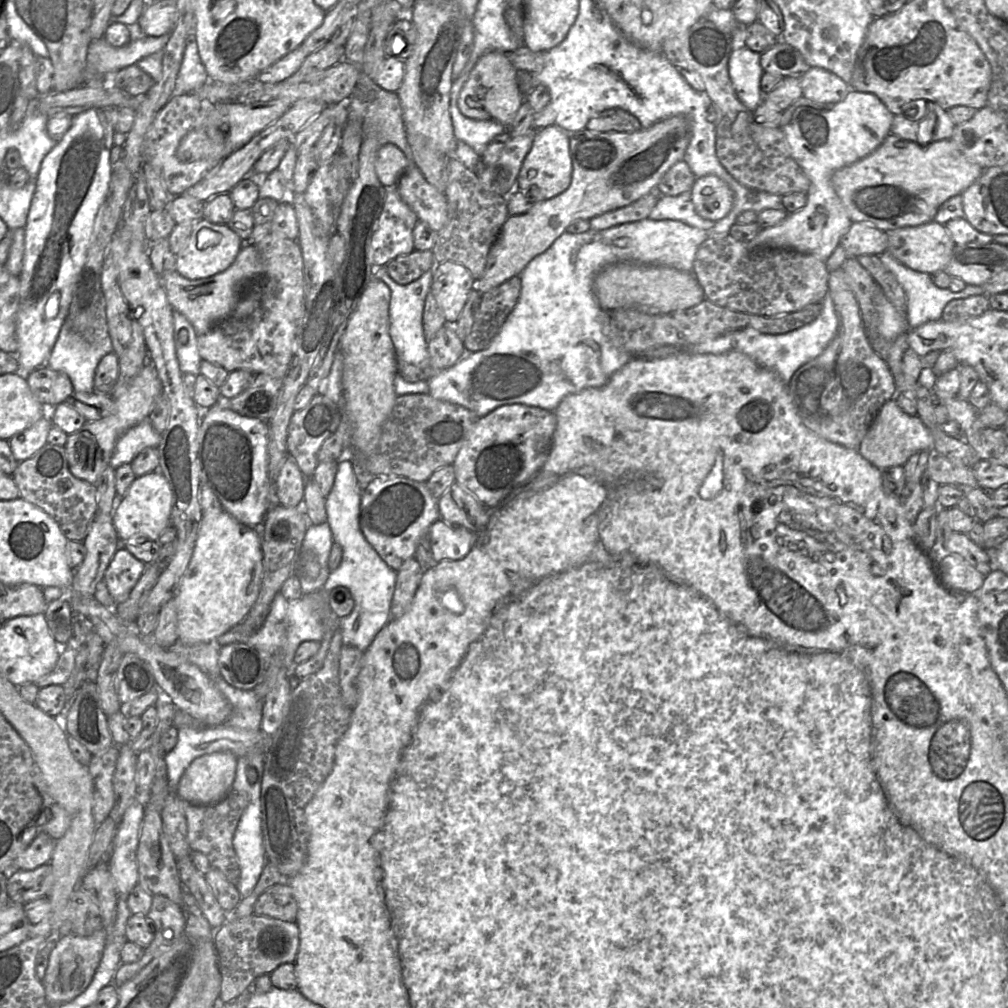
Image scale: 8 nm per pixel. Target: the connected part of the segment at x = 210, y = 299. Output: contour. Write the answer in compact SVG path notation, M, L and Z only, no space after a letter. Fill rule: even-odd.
M244 244L231 266L214 276L189 280L174 270L164 272L160 278L173 310L184 315L196 334L202 335L233 311L241 287L247 282L258 280L261 274L262 265L258 249L253 244Z

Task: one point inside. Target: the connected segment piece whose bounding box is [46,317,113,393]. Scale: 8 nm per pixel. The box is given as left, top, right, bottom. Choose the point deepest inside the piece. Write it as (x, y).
(73, 355)

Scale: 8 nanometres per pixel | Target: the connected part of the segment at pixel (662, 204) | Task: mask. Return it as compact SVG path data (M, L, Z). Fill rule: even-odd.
M691 191L683 192L677 196L661 195L648 218L678 220L707 231L712 229L716 223L698 215L692 201Z

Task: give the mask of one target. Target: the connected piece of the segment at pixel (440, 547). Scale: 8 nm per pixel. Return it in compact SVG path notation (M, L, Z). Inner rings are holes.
M436 520L429 528L428 537L434 560L459 560L464 558L477 541L476 533L456 525Z

